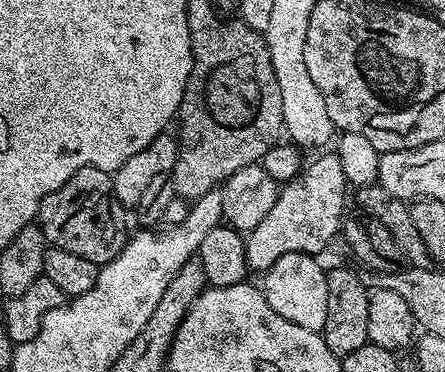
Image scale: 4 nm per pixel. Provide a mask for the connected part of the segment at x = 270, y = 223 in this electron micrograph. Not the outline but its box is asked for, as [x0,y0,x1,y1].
[244,153,349,273]

